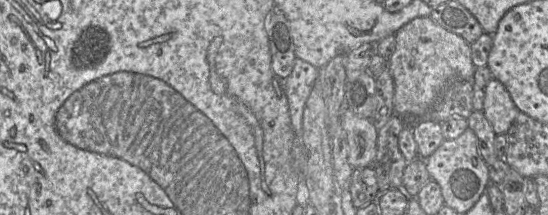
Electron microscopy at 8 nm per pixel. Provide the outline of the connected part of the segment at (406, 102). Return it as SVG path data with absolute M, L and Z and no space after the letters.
M430 16L417 17L401 27L395 34L395 50L389 59L394 82L394 115L399 117L424 116L440 99L453 81L473 81L476 67L471 58L470 44L436 23Z

